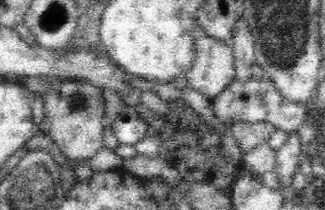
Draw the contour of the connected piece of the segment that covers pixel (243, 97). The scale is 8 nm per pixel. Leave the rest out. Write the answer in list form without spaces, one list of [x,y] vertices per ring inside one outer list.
[[[233,77],[217,95],[213,96],[213,108],[216,116],[229,123],[232,118],[242,116],[251,120],[268,120],[276,129],[287,132],[297,132],[305,120],[306,108],[304,103],[294,102],[292,99],[281,95],[271,79],[239,79]]]

